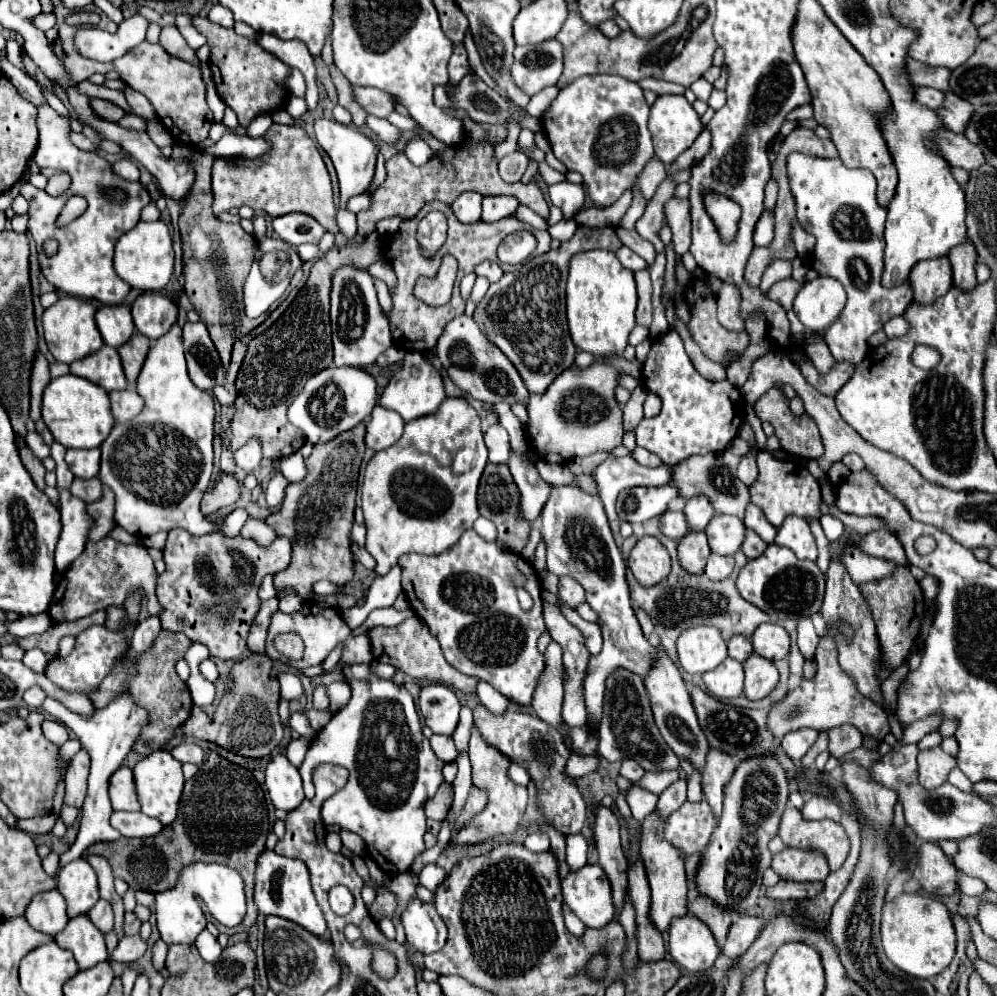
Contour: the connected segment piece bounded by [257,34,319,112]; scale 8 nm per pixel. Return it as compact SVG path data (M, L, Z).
M261 34L257 38L257 42L267 52L273 52L273 56L283 60L287 66L301 70L301 74L305 76L305 82L307 82L307 94L305 94L307 110L313 112L317 108L317 102L319 102L319 92L317 92L317 84L315 84L313 56L307 50L307 46L301 40L281 40L275 34Z

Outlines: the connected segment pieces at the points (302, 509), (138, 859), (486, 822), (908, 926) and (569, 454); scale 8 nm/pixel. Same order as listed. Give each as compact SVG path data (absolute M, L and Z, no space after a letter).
M357 424L357 428L351 428L349 432L343 432L341 436L325 442L315 444L313 454L305 460L307 464L307 476L303 482L289 484L283 506L267 518L267 524L279 534L291 540L293 546L293 558L289 568L275 574L275 590L295 590L303 600L313 598L313 584L319 580L329 580L335 584L349 584L353 578L353 556L349 548L349 532L353 526L353 510L355 510L355 488L357 488L357 472L359 464L363 460L365 452L365 424Z
M209 752L207 760L199 768L199 772L185 782L183 796L179 802L179 814L173 824L165 826L153 838L119 838L115 842L99 842L85 850L83 858L89 854L101 854L109 860L113 874L125 880L133 890L147 892L163 892L177 884L179 874L193 862L217 862L229 868L237 868L241 878L245 880L247 894L247 914L241 924L235 928L217 926L220 933L237 934L249 932L249 928L257 920L257 906L253 904L253 874L255 860L265 848L265 832L269 834L267 820L267 804L261 786L253 778L253 774L217 752Z
M475 728L471 734L471 740L469 740L469 756L471 756L471 764L473 764L473 786L485 788L485 794L489 796L489 804L483 808L483 812L473 816L473 824L469 824L469 828L461 828L461 832L455 834L453 846L455 844L467 844L469 846L469 844L479 844L479 842L485 842L489 838L495 838L499 834L505 834L505 836L515 834L521 820L523 820L525 806L527 806L527 800L525 800L527 788L511 782L507 776L507 766L511 764L511 760L505 758L499 750L485 744L481 734Z
M901 894L883 906L881 938L887 958L897 968L925 980L937 976L949 966L957 942L951 914L945 904L921 894Z
M611 358L611 362L607 362L607 360L595 360L589 368L577 368L577 366L571 366L571 368L567 368L563 374L559 374L557 378L555 378L555 382L547 388L547 392L543 392L543 394L531 394L531 400L529 400L529 440L533 442L533 446L535 446L535 450L539 452L539 456L543 458L543 460L547 460L547 462L551 462L551 464L565 464L567 460L571 460L571 458L575 458L575 456L589 456L589 454L593 454L593 452L611 452L615 446L619 446L621 444L621 438L623 438L623 418L621 418L621 408L619 408L619 404L617 404L617 400L615 400L615 388L619 386L619 376L621 374L635 374L635 378L639 378L641 376L641 362L639 360L633 360L633 362L629 362L629 360L625 360L625 358Z

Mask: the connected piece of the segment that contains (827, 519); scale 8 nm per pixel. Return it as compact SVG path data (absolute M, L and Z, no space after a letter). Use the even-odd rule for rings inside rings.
M831 514L821 516L821 528L823 528L823 532L825 532L825 536L827 536L827 540L829 540L829 542L837 540L837 538L843 534L843 530L845 530L843 522L841 522L839 518L831 516Z

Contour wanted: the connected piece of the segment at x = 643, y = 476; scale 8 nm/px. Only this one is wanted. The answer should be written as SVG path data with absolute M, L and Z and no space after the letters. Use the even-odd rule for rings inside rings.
M607 456L605 462L599 464L595 470L595 480L601 490L601 500L605 504L610 527L614 534L619 534L619 518L616 512L617 494L623 488L633 488L633 486L665 486L671 484L673 480L673 466L659 466L659 468L649 468L637 464L633 456L617 458L617 456Z

